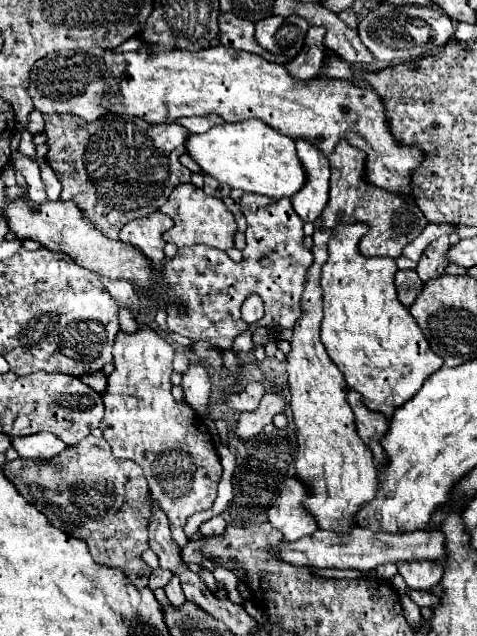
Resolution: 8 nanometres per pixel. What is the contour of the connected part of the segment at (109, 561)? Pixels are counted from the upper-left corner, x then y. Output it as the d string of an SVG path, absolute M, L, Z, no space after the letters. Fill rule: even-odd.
M87 436L79 444L67 446L57 458L51 458L49 462L17 458L5 464L5 474L17 484L19 492L29 502L33 502L57 528L65 530L67 534L77 536L79 540L85 540L95 562L103 562L105 566L111 566L111 568L121 568L137 588L147 586L151 568L143 562L141 554L149 548L147 526L153 514L151 504L149 504L151 502L149 486L143 476L143 470L131 460L117 460L105 438ZM41 470L45 470L43 478L39 478L37 474Z

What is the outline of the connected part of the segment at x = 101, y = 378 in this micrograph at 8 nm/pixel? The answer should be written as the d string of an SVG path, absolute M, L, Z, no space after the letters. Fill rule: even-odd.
M95 372L95 374L81 374L79 380L83 380L87 386L91 386L95 392L103 392L107 376L103 372Z

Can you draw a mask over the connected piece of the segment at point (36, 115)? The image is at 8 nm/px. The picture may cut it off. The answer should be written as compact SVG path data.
M33 108L33 110L29 112L29 122L27 122L27 128L29 128L29 132L31 132L33 136L43 132L43 114L41 114L37 108Z

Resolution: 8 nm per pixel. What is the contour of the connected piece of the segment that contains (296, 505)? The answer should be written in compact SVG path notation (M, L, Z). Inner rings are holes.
M287 478L279 498L267 510L267 520L277 528L287 542L299 540L303 536L311 536L317 530L315 518L305 514L301 502L305 498L305 486L295 478Z

